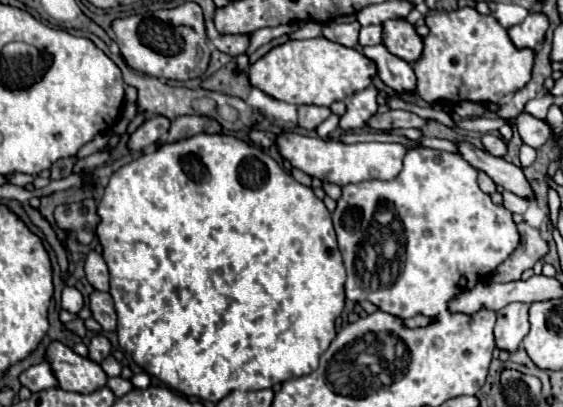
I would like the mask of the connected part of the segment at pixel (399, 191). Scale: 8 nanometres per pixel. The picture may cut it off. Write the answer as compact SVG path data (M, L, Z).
M431 148L407 150L403 170L391 182L369 180L343 186L343 196L337 200L331 216L347 268L347 298L353 302L369 300L381 312L397 318L423 314L435 322L445 320L453 314L449 304L479 280L489 278L519 244L519 230L511 212L505 206L493 204L491 196L477 186L477 170L459 154Z

